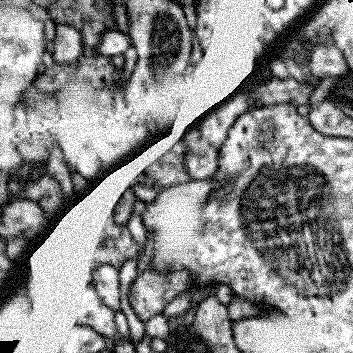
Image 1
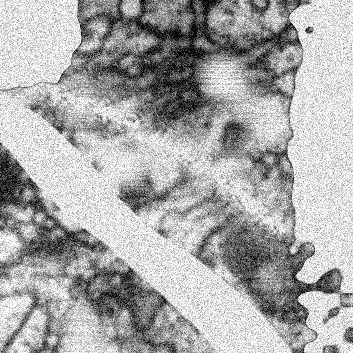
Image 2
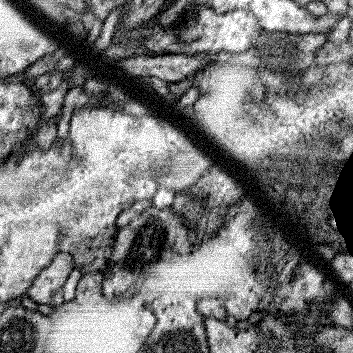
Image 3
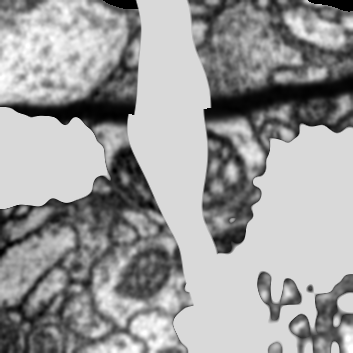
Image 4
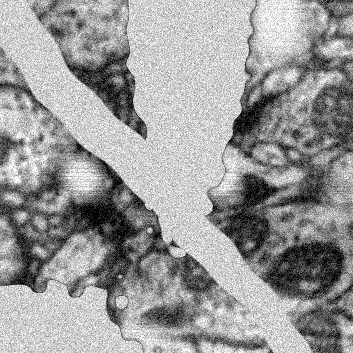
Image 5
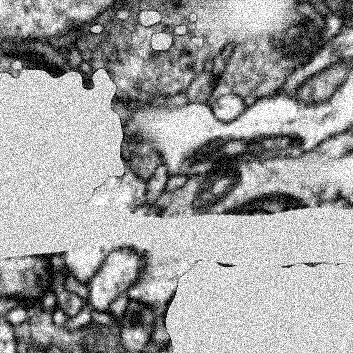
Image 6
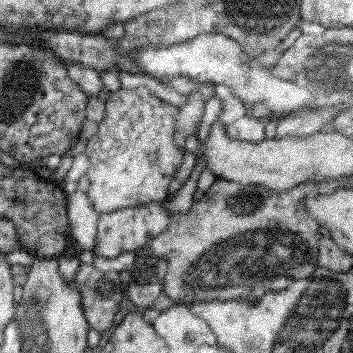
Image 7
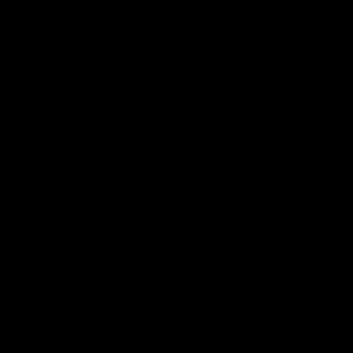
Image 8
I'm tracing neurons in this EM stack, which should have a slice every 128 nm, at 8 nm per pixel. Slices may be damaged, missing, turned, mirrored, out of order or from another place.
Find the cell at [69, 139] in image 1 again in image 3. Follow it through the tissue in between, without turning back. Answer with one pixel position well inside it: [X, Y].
[95, 136]

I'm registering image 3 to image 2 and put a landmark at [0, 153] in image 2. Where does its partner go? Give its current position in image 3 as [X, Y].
[16, 90]

